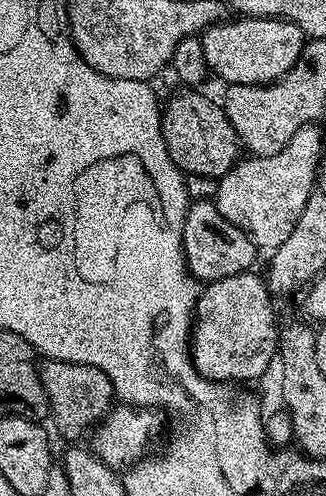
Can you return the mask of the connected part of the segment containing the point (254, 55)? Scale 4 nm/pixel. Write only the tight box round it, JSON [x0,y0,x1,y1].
[201,16,308,85]

